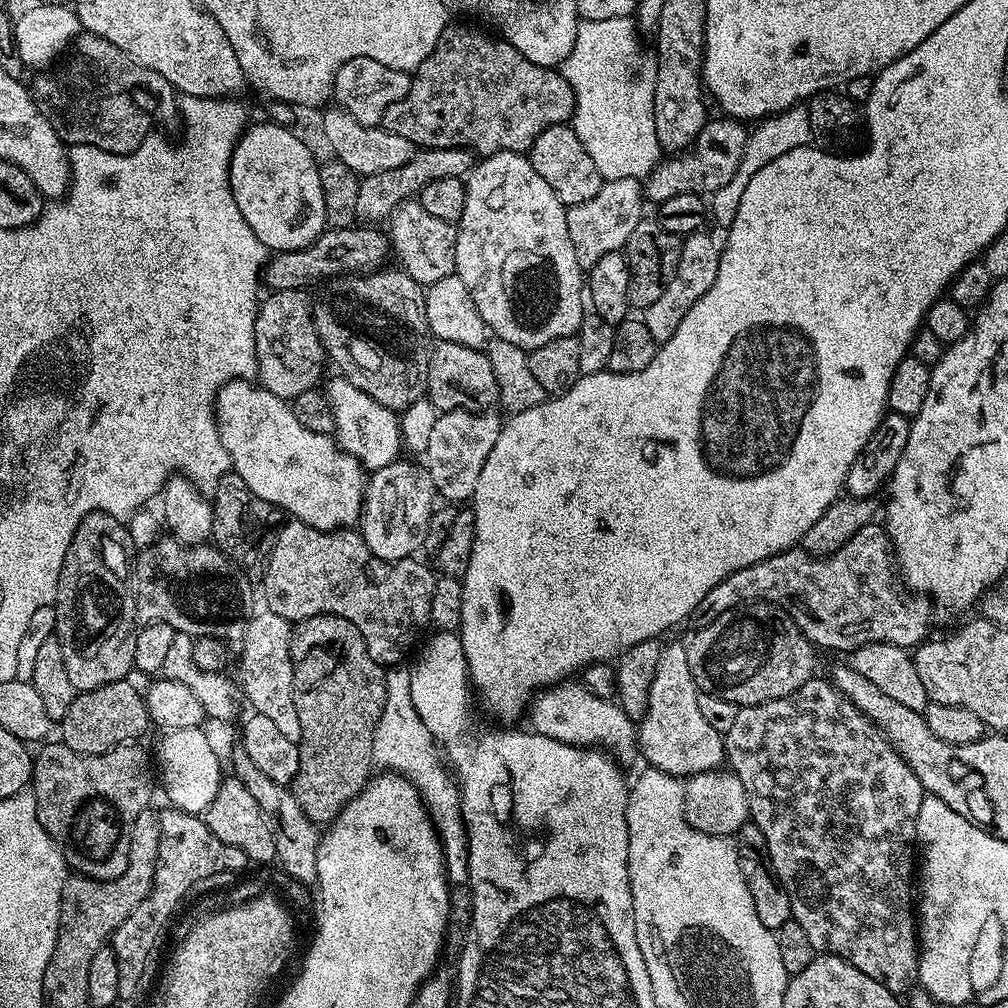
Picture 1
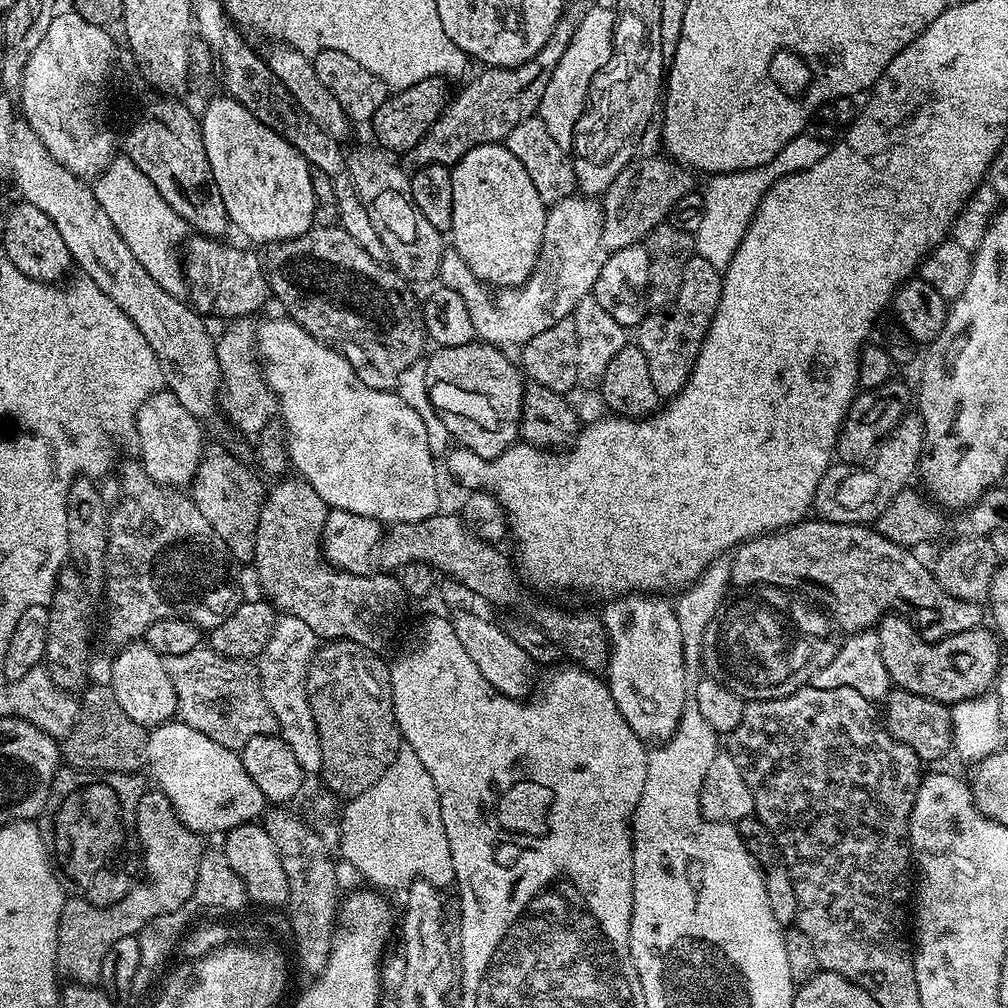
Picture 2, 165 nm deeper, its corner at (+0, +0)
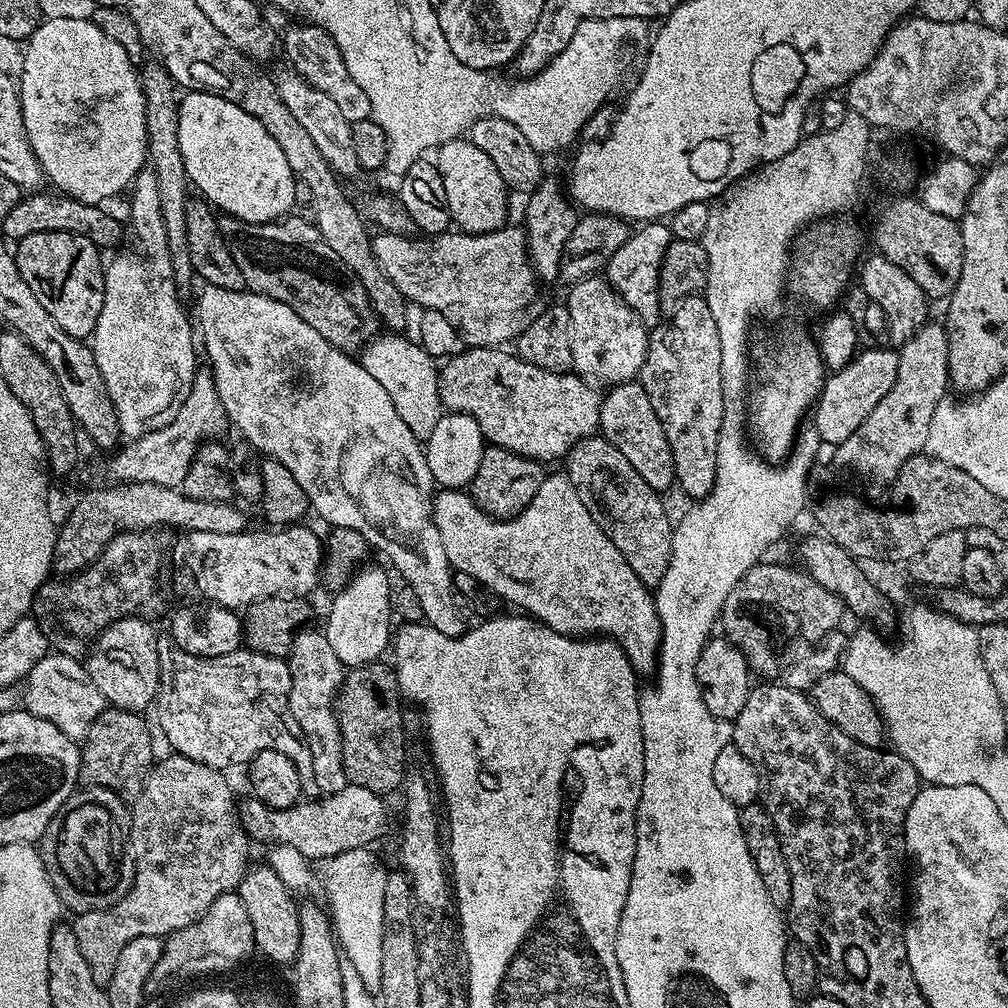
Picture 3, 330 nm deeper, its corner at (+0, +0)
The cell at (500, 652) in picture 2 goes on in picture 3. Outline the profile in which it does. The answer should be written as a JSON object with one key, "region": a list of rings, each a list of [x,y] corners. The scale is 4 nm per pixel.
{"region":[[[204,284],[201,289],[194,300],[197,316],[195,319],[198,321],[199,331],[200,328],[204,331],[202,348],[203,351],[204,348],[208,351],[209,361],[207,360],[207,363],[212,369],[212,376],[216,379],[216,399],[226,410],[231,427],[237,428],[240,431],[239,435],[247,440],[257,453],[282,462],[282,466],[286,466],[286,470],[290,470],[290,474],[294,474],[298,486],[302,486],[302,490],[306,494],[311,511],[317,512],[328,523],[328,526],[358,530],[358,534],[362,534],[362,538],[366,538],[366,542],[373,549],[381,548],[388,555],[389,562],[396,567],[397,574],[404,579],[403,583],[410,590],[414,590],[414,598],[418,598],[418,603],[422,605],[424,620],[430,626],[434,626],[434,630],[447,636],[461,636],[466,630],[466,623],[464,624],[463,618],[456,613],[458,600],[452,587],[454,569],[446,558],[446,550],[442,547],[438,526],[434,526],[432,521],[434,481],[430,474],[430,466],[424,457],[424,444],[412,433],[410,426],[406,426],[406,422],[402,422],[402,414],[398,414],[398,410],[394,408],[390,394],[386,394],[385,388],[366,371],[359,359],[353,358],[349,353],[343,352],[341,348],[335,348],[330,342],[326,342],[326,338],[322,338],[322,334],[318,334],[318,330],[314,330],[314,326],[310,326],[310,322],[302,322],[302,318],[298,318],[298,314],[294,314],[294,310],[290,310],[290,306],[286,306],[286,302],[278,302],[274,298],[266,298],[262,294],[247,290],[243,292],[222,290],[213,284]]]}

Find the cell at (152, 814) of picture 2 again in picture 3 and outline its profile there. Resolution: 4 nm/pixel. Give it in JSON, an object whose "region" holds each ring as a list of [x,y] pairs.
{"region":[[[168,754],[165,760],[157,759],[153,763],[152,771],[148,773],[148,777],[144,783],[142,794],[134,801],[130,808],[132,814],[130,856],[132,852],[133,858],[136,859],[136,873],[132,876],[132,888],[130,884],[124,895],[115,904],[111,904],[109,908],[94,910],[93,912],[81,912],[71,921],[74,935],[78,937],[78,946],[85,956],[86,962],[90,962],[90,974],[94,974],[94,982],[105,986],[110,982],[110,977],[114,974],[114,962],[118,962],[118,954],[122,954],[122,946],[126,946],[126,942],[131,942],[133,938],[142,938],[143,936],[166,938],[171,932],[182,930],[182,926],[190,926],[202,914],[206,914],[206,910],[212,905],[214,898],[239,889],[240,880],[250,867],[250,859],[248,860],[250,839],[241,824],[237,801],[232,801],[232,788],[228,785],[228,780],[224,776],[227,775],[219,768],[211,768],[202,762],[194,762],[190,758],[175,754]]]}

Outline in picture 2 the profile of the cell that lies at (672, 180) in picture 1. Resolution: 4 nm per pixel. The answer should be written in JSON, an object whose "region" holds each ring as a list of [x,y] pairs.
{"region":[[[663,155],[643,156],[627,164],[602,193],[602,242],[609,252],[647,241],[648,235],[671,217],[674,202],[697,187],[697,177],[689,169]]]}

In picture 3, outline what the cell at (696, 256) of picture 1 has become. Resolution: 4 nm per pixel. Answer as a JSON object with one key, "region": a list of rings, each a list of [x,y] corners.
{"region":[[[703,295],[686,298],[663,322],[648,333],[648,349],[644,365],[640,368],[638,383],[646,390],[662,430],[666,430],[666,442],[670,442],[670,454],[674,454],[676,484],[691,499],[700,502],[707,497],[716,481],[718,462],[718,434],[724,417],[722,394],[722,345],[718,342],[718,325]]]}

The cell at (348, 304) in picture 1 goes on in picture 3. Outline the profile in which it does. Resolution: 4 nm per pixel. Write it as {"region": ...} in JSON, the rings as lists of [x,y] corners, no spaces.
{"region":[[[224,214],[219,217],[220,232],[224,236],[238,270],[242,270],[244,287],[249,292],[257,292],[266,298],[274,298],[278,302],[286,302],[302,322],[310,322],[326,342],[330,342],[335,348],[341,348],[343,352],[355,353],[361,347],[360,340],[360,316],[369,315],[370,305],[362,282],[341,262],[326,246],[322,234],[316,229],[311,219],[292,214],[287,218],[271,220],[265,224],[251,224],[245,220],[239,220],[233,216]]]}

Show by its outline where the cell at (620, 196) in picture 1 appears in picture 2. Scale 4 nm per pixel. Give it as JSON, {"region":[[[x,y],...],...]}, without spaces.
{"region":[[[567,196],[548,208],[538,262],[526,283],[501,289],[496,298],[489,298],[486,285],[469,270],[455,249],[448,248],[444,251],[438,273],[441,285],[460,294],[476,336],[483,343],[499,348],[521,347],[555,322],[571,316],[578,302],[591,293],[609,254],[602,242],[603,217],[603,205],[597,199]]]}

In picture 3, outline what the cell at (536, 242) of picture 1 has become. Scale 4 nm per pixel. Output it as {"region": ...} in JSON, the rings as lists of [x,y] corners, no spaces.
{"region":[[[467,138],[451,140],[435,149],[434,163],[438,174],[442,174],[442,186],[446,186],[446,202],[452,215],[452,224],[459,231],[481,233],[494,231],[505,226],[506,221],[509,219],[507,216],[510,189],[504,183],[502,174],[498,174],[498,166],[494,166],[494,162],[490,162],[490,158],[482,150],[478,150],[478,146],[474,146],[471,140]]]}

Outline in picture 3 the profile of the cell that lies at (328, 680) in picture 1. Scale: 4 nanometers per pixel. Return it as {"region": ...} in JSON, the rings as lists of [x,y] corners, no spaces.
{"region":[[[384,662],[363,664],[361,668],[353,668],[345,675],[344,685],[336,693],[336,717],[340,720],[342,734],[342,754],[344,769],[349,781],[360,787],[366,787],[379,794],[387,794],[401,787],[404,783],[406,767],[406,751],[404,752],[404,712],[400,709],[402,697],[396,681],[395,671]]]}

